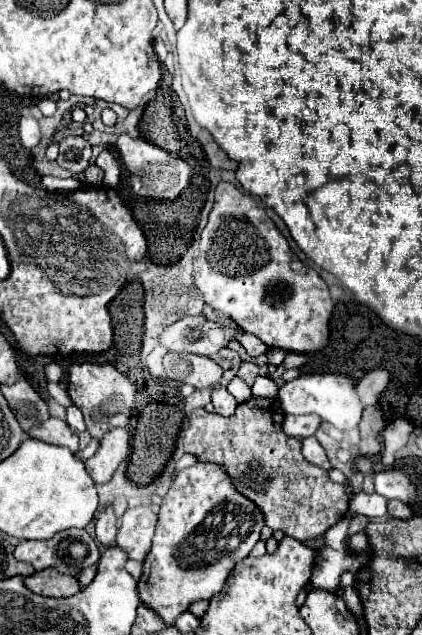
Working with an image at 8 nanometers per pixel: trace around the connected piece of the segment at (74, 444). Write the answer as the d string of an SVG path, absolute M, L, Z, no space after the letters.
M50 417L48 421L42 421L42 425L36 425L28 437L40 439L50 445L58 447L68 447L72 453L78 451L78 435L68 427L66 421L60 421L56 417Z

